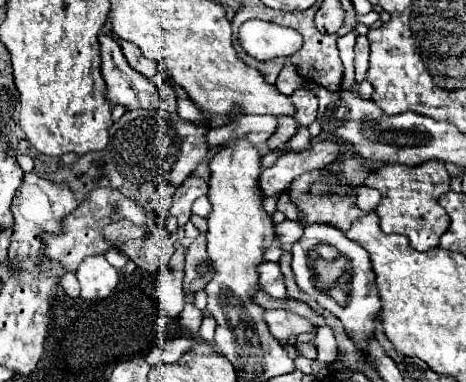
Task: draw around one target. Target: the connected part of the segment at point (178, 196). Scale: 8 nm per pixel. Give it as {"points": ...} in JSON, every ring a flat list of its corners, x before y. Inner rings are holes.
{"points":[[190,176,186,178,174,192,174,198,172,198,172,208,170,208,170,214,178,220,180,226,184,226,192,212,192,204,196,198,204,196,208,192,208,182,204,178,198,178,198,176]]}

